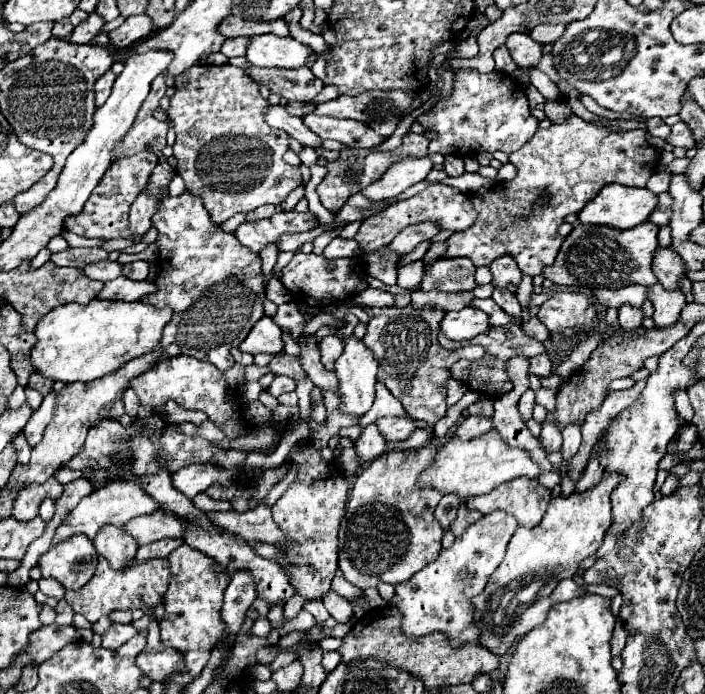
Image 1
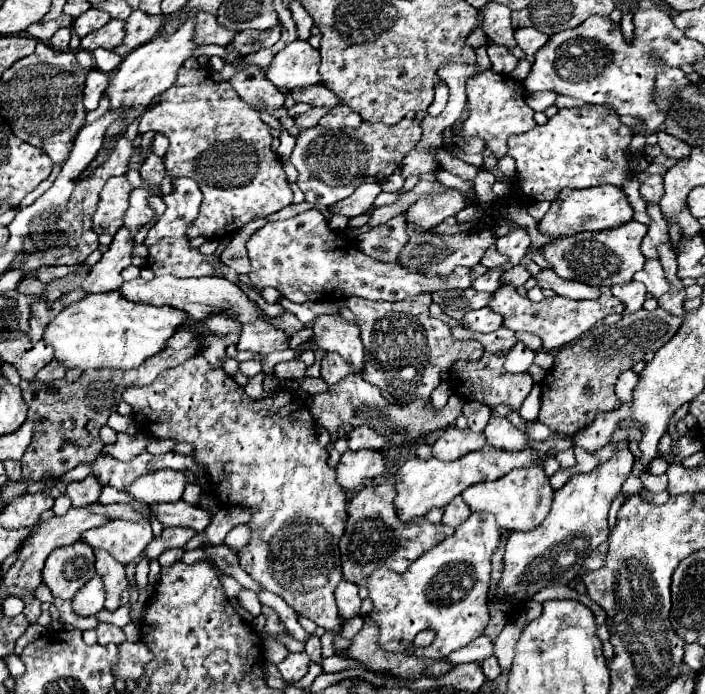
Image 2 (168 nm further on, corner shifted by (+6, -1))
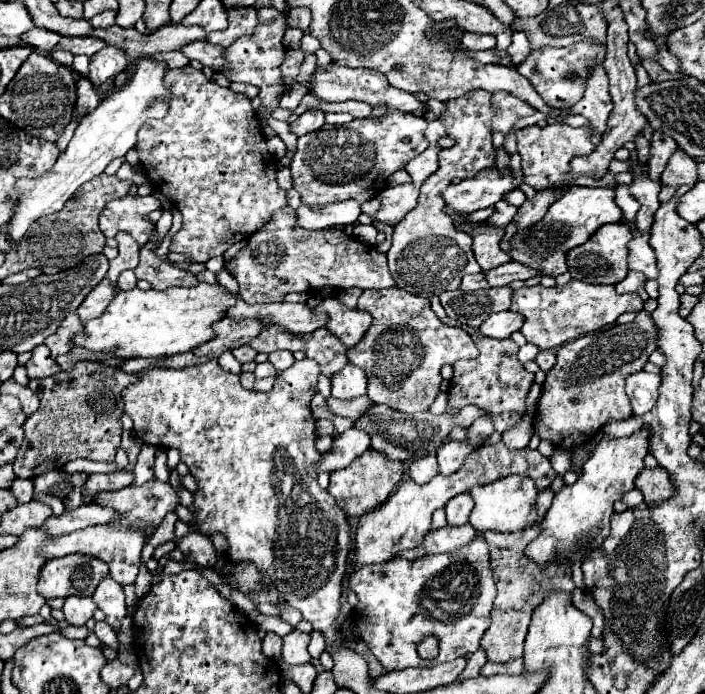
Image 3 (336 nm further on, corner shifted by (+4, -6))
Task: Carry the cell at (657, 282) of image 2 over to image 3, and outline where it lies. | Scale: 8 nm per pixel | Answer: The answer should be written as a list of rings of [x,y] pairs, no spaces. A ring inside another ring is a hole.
[[[624,220],[624,224],[632,232],[632,240],[628,244],[628,268],[640,270],[646,278],[656,280],[658,278],[656,256],[654,256],[654,250],[650,248],[650,244],[648,244],[648,232],[638,232],[634,222]]]

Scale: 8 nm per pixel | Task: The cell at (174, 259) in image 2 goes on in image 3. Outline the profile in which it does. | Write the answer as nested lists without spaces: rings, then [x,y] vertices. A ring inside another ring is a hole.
[[[150,240],[144,248],[140,248],[140,264],[138,264],[138,268],[134,268],[136,278],[150,282],[154,290],[198,284],[194,274],[160,260],[156,256],[156,252],[152,252],[152,246],[154,246],[154,240]]]

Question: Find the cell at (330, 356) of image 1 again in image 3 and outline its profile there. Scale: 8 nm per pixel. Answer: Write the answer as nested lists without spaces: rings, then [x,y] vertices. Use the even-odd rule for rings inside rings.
[[[346,364],[336,376],[332,376],[332,396],[340,400],[352,400],[366,394],[366,372],[362,368]]]

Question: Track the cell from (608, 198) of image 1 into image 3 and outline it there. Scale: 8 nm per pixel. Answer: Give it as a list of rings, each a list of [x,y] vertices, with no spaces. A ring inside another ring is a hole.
[[[570,186],[566,194],[556,200],[546,216],[526,232],[518,232],[510,238],[510,258],[532,270],[542,272],[544,276],[558,276],[568,270],[566,254],[584,244],[600,226],[608,222],[622,222],[624,214],[614,202],[614,188],[588,188],[588,186]]]

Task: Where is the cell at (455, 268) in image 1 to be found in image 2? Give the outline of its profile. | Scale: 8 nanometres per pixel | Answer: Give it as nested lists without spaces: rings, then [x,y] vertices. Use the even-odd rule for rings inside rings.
[[[306,211],[284,221],[267,222],[258,229],[246,243],[252,271],[250,281],[258,287],[274,287],[286,299],[294,303],[306,301],[326,301],[336,303],[348,297],[362,297],[370,301],[402,301],[422,293],[468,289],[474,279],[488,271],[484,265],[476,267],[456,267],[452,275],[440,279],[428,277],[420,271],[408,271],[396,263],[380,263],[364,255],[352,239],[344,239],[340,233],[328,231],[326,217],[318,211]]]

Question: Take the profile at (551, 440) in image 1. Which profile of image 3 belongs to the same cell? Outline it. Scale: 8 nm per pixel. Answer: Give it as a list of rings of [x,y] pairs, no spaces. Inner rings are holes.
[[[506,476],[498,478],[486,486],[474,486],[470,490],[476,506],[470,514],[470,524],[478,528],[478,532],[496,530],[496,532],[516,532],[528,528],[538,522],[536,514],[536,496],[538,490],[530,478],[524,476]]]

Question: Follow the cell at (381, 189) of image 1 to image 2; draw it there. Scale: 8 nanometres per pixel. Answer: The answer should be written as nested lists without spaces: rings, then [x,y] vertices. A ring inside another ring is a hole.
[[[362,183],[348,199],[336,203],[330,209],[330,213],[340,213],[340,215],[346,215],[346,217],[356,217],[356,215],[364,213],[374,203],[374,199],[378,197],[380,191],[382,191],[382,187],[378,183]]]

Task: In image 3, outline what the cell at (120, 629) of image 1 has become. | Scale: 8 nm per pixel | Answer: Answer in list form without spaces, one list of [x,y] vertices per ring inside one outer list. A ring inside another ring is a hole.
[[[96,622],[96,626],[94,626],[94,630],[92,630],[104,644],[108,644],[110,648],[118,648],[118,638],[116,638],[116,634],[114,634],[114,630],[106,624],[106,622]]]

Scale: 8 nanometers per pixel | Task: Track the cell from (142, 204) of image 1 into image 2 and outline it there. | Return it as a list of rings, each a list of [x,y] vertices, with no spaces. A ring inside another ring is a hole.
[[[120,227],[118,233],[114,235],[110,249],[102,255],[102,261],[98,261],[84,279],[82,289],[88,293],[116,291],[124,281],[120,271],[132,263],[132,249],[134,249],[132,231],[128,231],[128,227]]]

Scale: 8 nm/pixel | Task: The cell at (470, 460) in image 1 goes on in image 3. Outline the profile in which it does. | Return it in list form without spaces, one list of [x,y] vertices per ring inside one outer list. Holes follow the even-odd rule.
[[[504,442],[492,444],[492,446],[480,446],[474,452],[470,452],[470,456],[466,458],[466,462],[462,464],[462,468],[450,476],[434,476],[428,484],[414,484],[412,480],[402,482],[396,492],[374,512],[368,512],[364,516],[360,516],[358,528],[356,528],[356,542],[354,542],[354,558],[352,558],[352,570],[358,570],[362,566],[368,564],[382,564],[388,562],[392,558],[396,558],[400,552],[416,548],[418,544],[422,544],[426,532],[430,530],[430,520],[432,520],[432,512],[436,508],[444,508],[446,502],[462,492],[470,492],[470,488],[474,486],[482,486],[482,484],[490,484],[502,476],[510,476],[517,474],[520,476],[528,476],[535,482],[539,491],[550,486],[556,472],[550,466],[550,460],[544,458],[538,450],[510,450]]]

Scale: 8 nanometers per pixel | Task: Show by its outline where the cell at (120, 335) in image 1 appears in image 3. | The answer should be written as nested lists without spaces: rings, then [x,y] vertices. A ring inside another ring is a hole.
[[[200,282],[192,288],[170,288],[170,290],[140,290],[132,288],[128,292],[118,292],[102,316],[88,320],[84,332],[88,336],[78,336],[76,346],[88,350],[110,350],[118,346],[120,358],[156,358],[174,356],[194,350],[214,336],[212,324],[222,320],[226,312],[236,304],[236,296],[224,286]]]

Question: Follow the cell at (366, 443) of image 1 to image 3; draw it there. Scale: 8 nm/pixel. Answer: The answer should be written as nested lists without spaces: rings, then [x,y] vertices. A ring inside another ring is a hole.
[[[368,448],[350,466],[330,474],[328,492],[336,498],[338,506],[344,510],[346,516],[362,516],[384,504],[386,498],[394,492],[394,488],[402,482],[402,478],[404,478],[404,466],[400,460],[390,460],[386,454]]]

